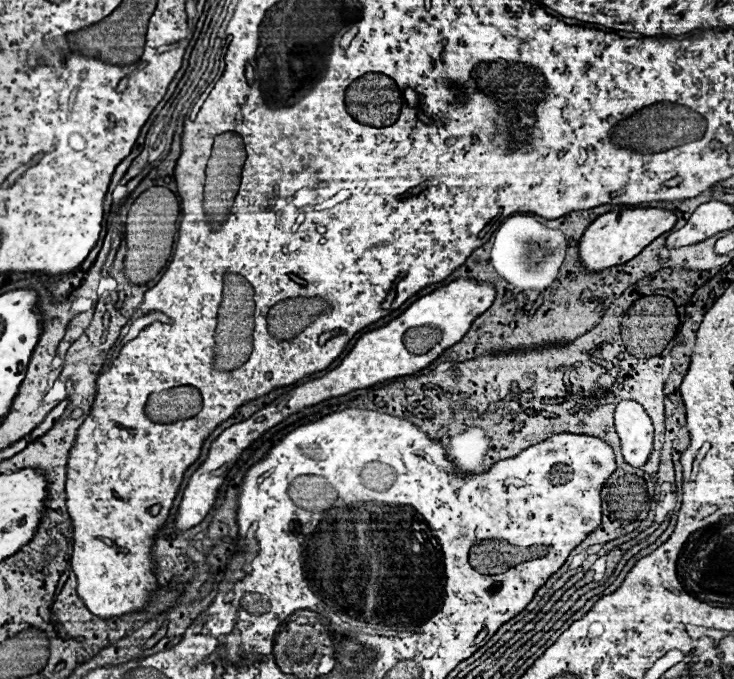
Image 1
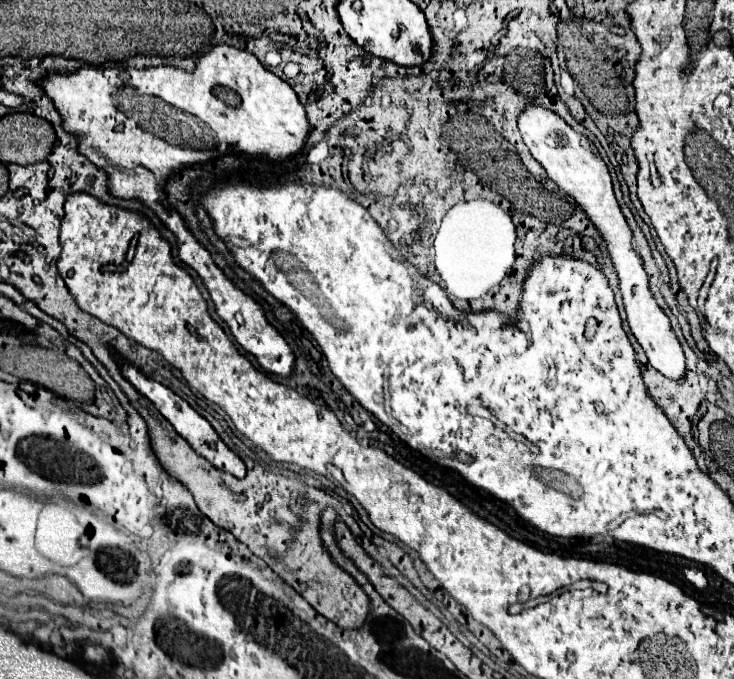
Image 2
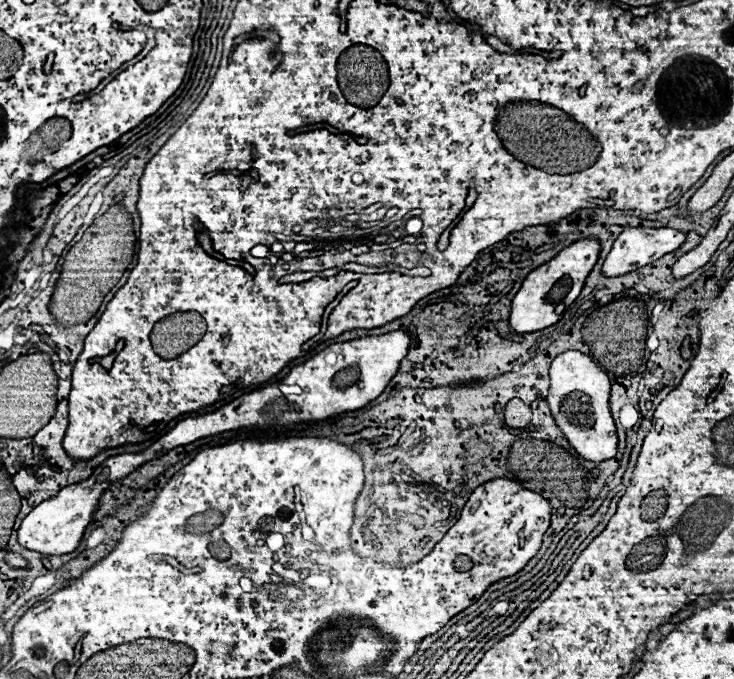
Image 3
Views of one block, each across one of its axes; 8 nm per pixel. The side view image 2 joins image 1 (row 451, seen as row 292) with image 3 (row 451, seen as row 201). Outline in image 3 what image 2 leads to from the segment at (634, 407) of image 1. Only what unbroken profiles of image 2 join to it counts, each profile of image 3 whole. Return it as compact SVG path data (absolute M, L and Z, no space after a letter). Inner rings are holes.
M568 350L558 354L550 366L550 392L548 404L552 416L568 440L568 444L576 450L576 454L590 462L604 462L616 456L616 426L610 414L610 380L604 370L588 356L578 350Z

